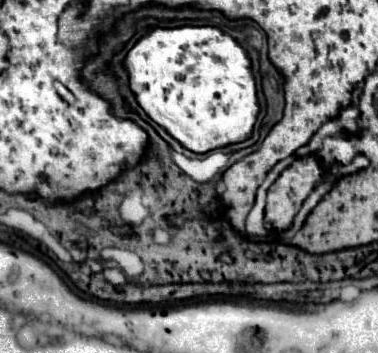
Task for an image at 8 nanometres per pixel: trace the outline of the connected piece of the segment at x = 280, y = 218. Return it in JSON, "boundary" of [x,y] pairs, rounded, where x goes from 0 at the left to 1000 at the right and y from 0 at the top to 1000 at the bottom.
{"boundary":[[[831,442],[783,453],[757,476],[709,538],[704,640],[730,652],[767,646],[778,606],[794,595],[794,578],[815,561],[847,499],[852,476],[836,465]]]}

